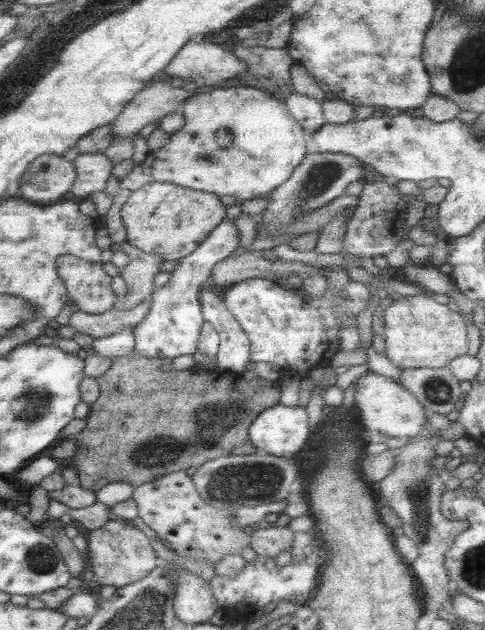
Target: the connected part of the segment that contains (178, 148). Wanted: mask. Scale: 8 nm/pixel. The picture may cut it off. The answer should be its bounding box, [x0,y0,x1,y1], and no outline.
[104,86,306,244]

